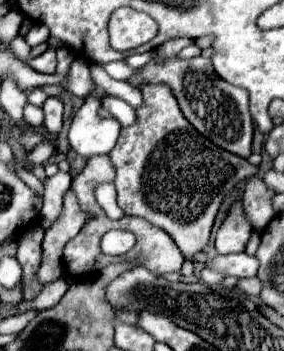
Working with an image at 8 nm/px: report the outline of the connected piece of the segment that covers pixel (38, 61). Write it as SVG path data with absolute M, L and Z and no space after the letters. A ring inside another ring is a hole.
M49 48L47 52L43 52L41 56L37 58L29 58L27 64L37 70L37 72L43 72L43 74L53 74L55 72L55 66L57 66L57 60L55 60L55 50Z

